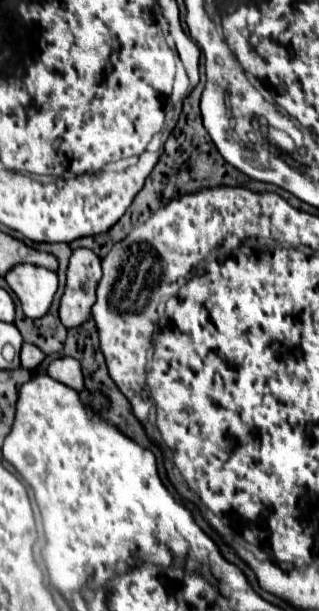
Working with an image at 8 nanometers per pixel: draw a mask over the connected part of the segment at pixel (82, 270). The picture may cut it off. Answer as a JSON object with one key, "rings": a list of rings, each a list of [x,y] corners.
{"rings":[[[86,248],[74,250],[68,266],[66,290],[60,298],[60,322],[66,328],[82,324],[90,318],[90,308],[96,302],[96,284],[100,282],[100,258]]]}

